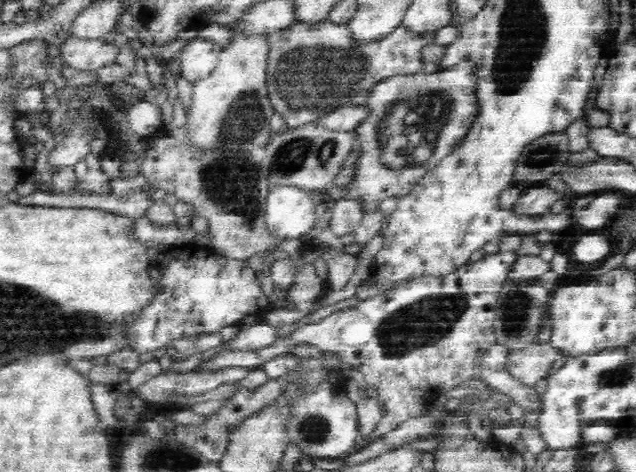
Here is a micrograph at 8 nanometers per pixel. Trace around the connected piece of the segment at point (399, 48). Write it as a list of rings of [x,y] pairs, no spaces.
[[[296,20],[287,28],[270,32],[270,58],[267,74],[267,95],[271,100],[274,112],[280,114],[289,130],[296,130],[307,123],[314,123],[328,113],[348,105],[352,96],[357,93],[369,94],[371,90],[392,76],[416,76],[426,72],[424,50],[430,46],[440,29],[414,31],[410,27],[398,24],[386,34],[374,39],[360,39],[354,35],[348,23],[332,21],[311,22]]]

